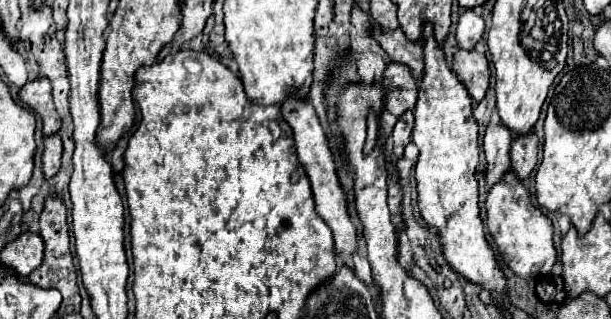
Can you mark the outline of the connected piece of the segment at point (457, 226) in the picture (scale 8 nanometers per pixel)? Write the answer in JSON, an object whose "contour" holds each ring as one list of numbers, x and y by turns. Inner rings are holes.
{"contour":[[430,23,424,25,424,61,426,61,426,69,424,69,424,79,420,83,422,87,418,93,418,103,416,103,416,111,414,111,416,123,414,123,414,131,412,131,412,141,420,149,420,157,418,157,416,173,414,173,416,183,418,183,420,213,430,227,438,227,442,251,444,251,444,257,450,263,450,267,456,273,462,273,464,279,478,283,484,289,494,291,494,303,498,303,498,299,504,299,506,277,494,261,494,253,484,237,484,227,482,227,482,219,480,219,478,183,474,177,476,163,478,163,478,123,472,115,472,107,470,107,472,99,470,99,466,87,458,81,456,73,448,67,448,63,444,59,444,51,438,49,438,43,432,35]]}

